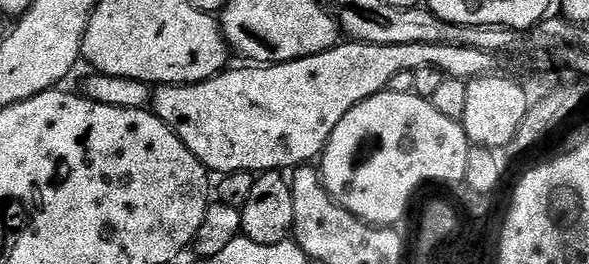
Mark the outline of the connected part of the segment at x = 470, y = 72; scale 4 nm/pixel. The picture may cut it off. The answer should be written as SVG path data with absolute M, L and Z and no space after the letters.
M350 40L348 43L338 43L333 49L323 51L319 55L301 57L297 61L288 61L287 63L279 63L278 65L258 64L256 67L245 67L249 69L233 69L234 67L229 67L226 68L224 73L219 73L216 77L212 77L206 81L200 81L194 85L160 86L160 88L152 94L151 112L163 123L167 123L167 127L171 127L173 134L189 148L191 155L195 155L195 159L202 161L206 169L212 171L214 174L224 175L234 173L235 171L247 171L254 175L260 175L274 171L292 171L300 166L316 162L321 154L325 152L325 144L331 139L335 127L339 127L339 123L343 123L343 115L347 115L347 111L351 111L351 107L355 107L359 103L371 99L376 93L386 92L391 83L391 79L394 79L395 75L402 74L403 72L414 73L419 67L435 67L440 73L444 73L446 77L454 77L455 79L468 83L474 81L476 77L487 77L496 74L498 72L497 61L499 61L498 54L479 51L475 47L432 45L431 43L365 45L361 41Z

